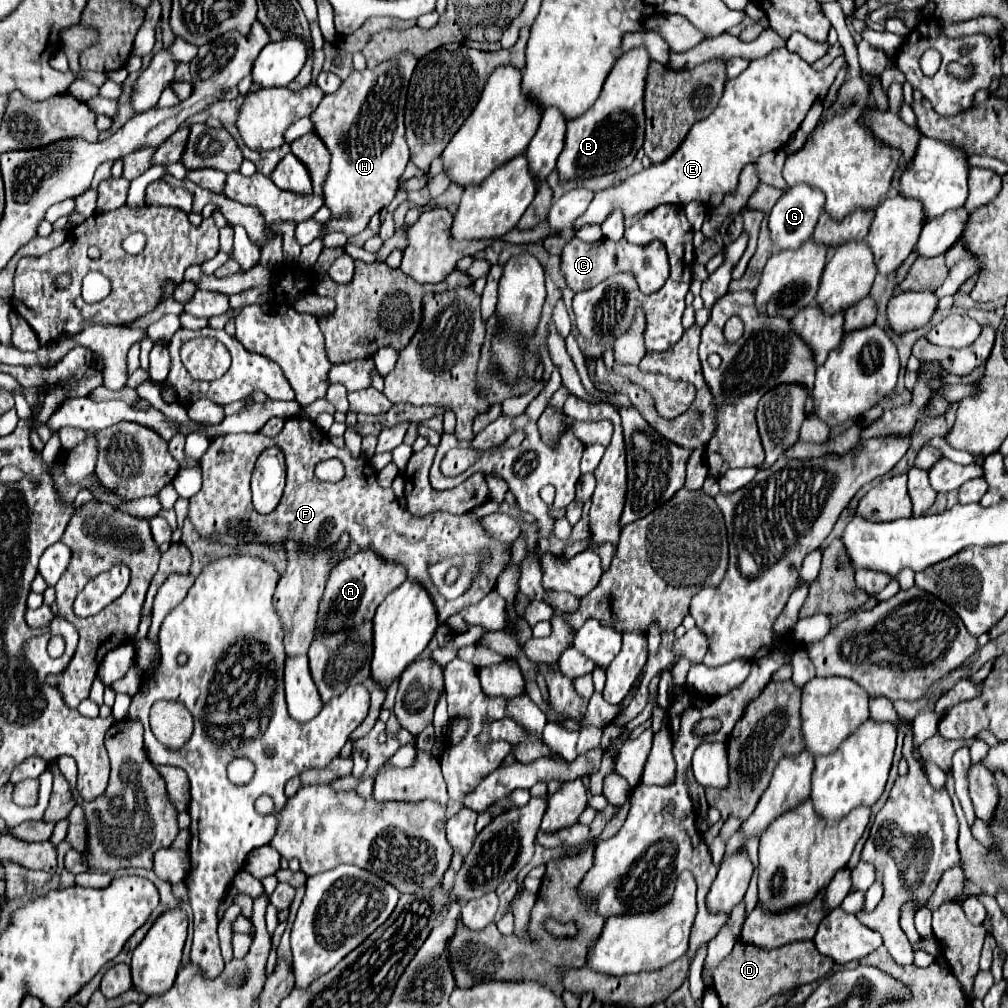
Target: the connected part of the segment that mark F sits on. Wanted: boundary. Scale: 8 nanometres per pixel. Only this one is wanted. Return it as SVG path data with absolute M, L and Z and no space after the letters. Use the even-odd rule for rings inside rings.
M287 418L283 430L269 438L269 436L259 436L259 434L225 434L225 436L215 436L211 438L211 446L207 450L207 454L201 458L201 468L203 468L203 488L189 498L189 522L195 526L195 530L203 536L203 538L211 538L217 540L221 544L229 544L229 546L237 546L239 542L261 542L261 544L285 544L285 540L301 540L305 538L307 544L313 544L313 548L325 548L325 544L333 544L337 546L337 540L341 538L343 532L347 532L351 536L351 544L345 550L345 556L351 556L359 550L371 548L377 556L381 556L387 562L395 562L395 564L403 564L407 568L407 578L413 582L419 582L431 596L435 608L437 608L437 616L439 622L445 622L449 616L453 616L455 612L461 612L463 608L477 604L479 600L483 600L495 586L497 576L501 574L503 566L505 566L505 550L509 548L509 544L499 544L497 540L489 538L483 528L479 526L479 520L475 516L463 514L463 516L453 516L449 512L435 512L429 514L425 518L415 518L409 512L405 512L393 490L385 490L377 484L375 480L375 470L371 468L371 464L367 462L365 456L361 458L351 458L347 448L337 448L335 444L331 444L331 440L327 438L325 432L321 432L321 428L307 420L307 418ZM277 444L283 448L285 452L285 460L287 460L287 486L283 492L281 502L277 504L277 508L271 514L259 514L257 510L253 510L253 502L251 502L251 488L249 488L249 478L257 460L257 450L263 450L267 446ZM325 458L339 458L345 466L345 476L339 482L323 482L319 478L313 476L313 468L319 460ZM453 554L487 554L485 560L481 560L479 564L479 572L475 574L471 588L459 596L457 600L445 600L439 596L439 592L435 590L435 586L431 584L429 576L427 576L427 564L431 562L439 562L441 558L451 558Z

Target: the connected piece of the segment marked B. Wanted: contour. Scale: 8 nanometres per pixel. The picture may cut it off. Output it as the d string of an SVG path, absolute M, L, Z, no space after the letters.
M633 48L621 54L617 64L609 72L601 96L595 100L595 104L577 120L567 122L565 146L557 160L557 172L561 182L583 178L583 168L585 168L585 178L595 178L627 168L633 162L637 150L643 144L643 132L645 132L643 90L645 90L649 60L651 58L645 48Z

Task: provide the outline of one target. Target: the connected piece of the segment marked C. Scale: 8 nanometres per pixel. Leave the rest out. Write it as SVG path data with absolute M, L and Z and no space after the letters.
M573 238L563 248L561 274L571 290L587 290L587 288L599 284L601 280L605 280L613 274L619 274L619 272L633 274L641 292L655 292L657 288L661 288L665 284L665 280L669 276L669 260L665 246L657 240L653 240L645 246L637 246L637 244L627 242L625 238L621 238L619 242L603 238L603 240L597 240L597 244L585 244L585 242Z

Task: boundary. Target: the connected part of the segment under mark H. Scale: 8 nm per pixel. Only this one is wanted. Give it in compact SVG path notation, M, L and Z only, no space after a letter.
M401 54L381 62L375 70L353 70L337 92L323 96L313 112L315 132L331 152L331 170L323 192L325 206L333 216L325 222L319 238L329 232L345 232L347 236L359 234L369 218L393 200L399 186L397 182L409 160L403 110L415 64L417 58Z

